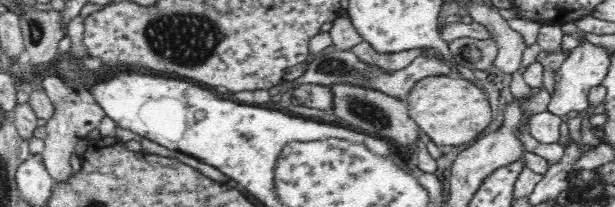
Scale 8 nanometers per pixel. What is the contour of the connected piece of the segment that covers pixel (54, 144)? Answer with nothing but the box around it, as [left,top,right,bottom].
[42,73,104,182]

